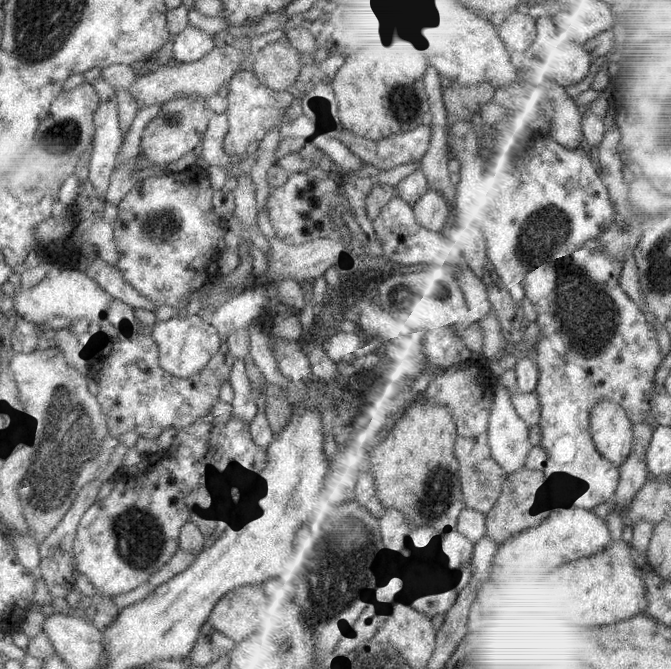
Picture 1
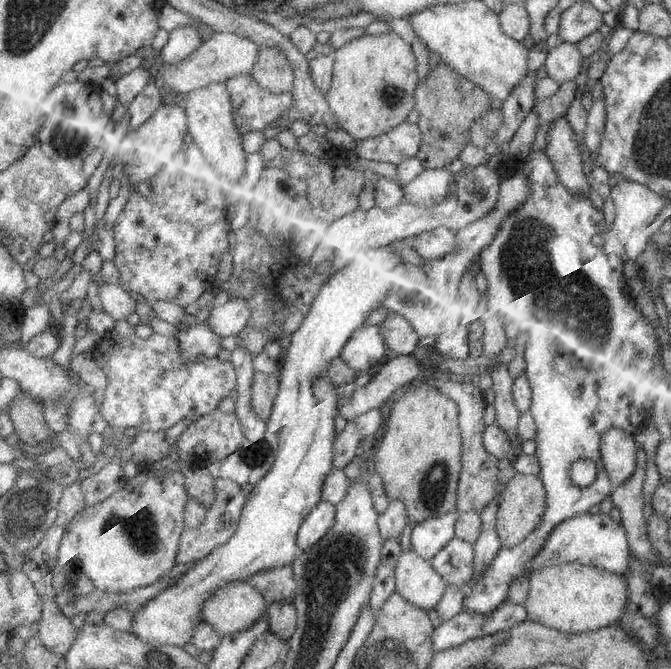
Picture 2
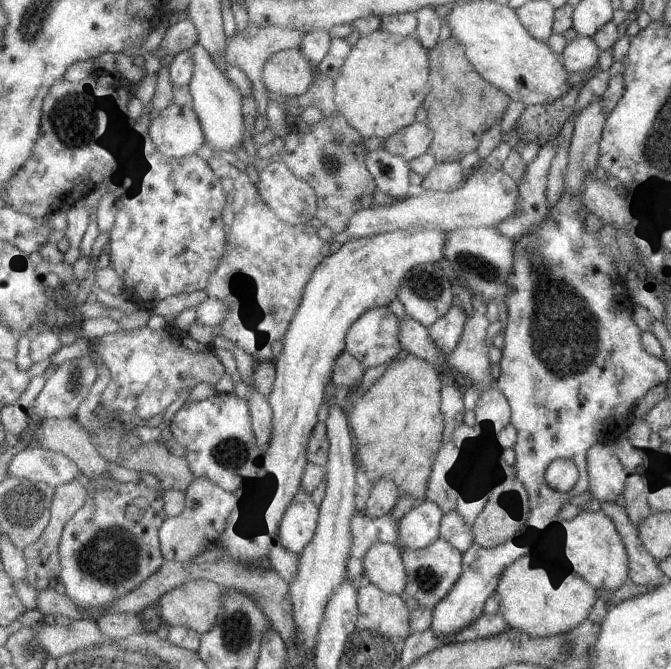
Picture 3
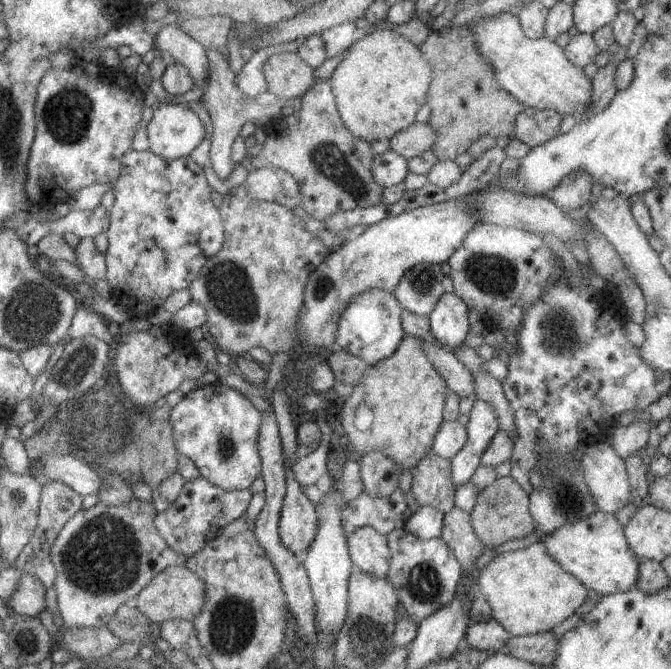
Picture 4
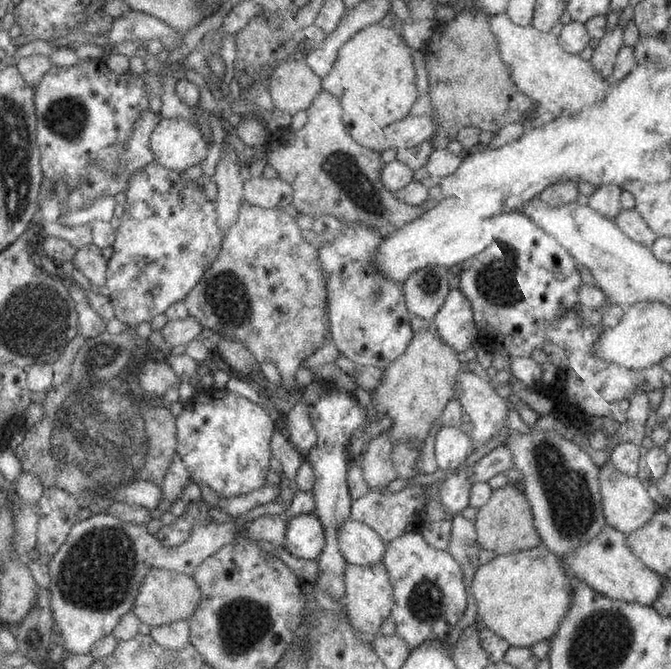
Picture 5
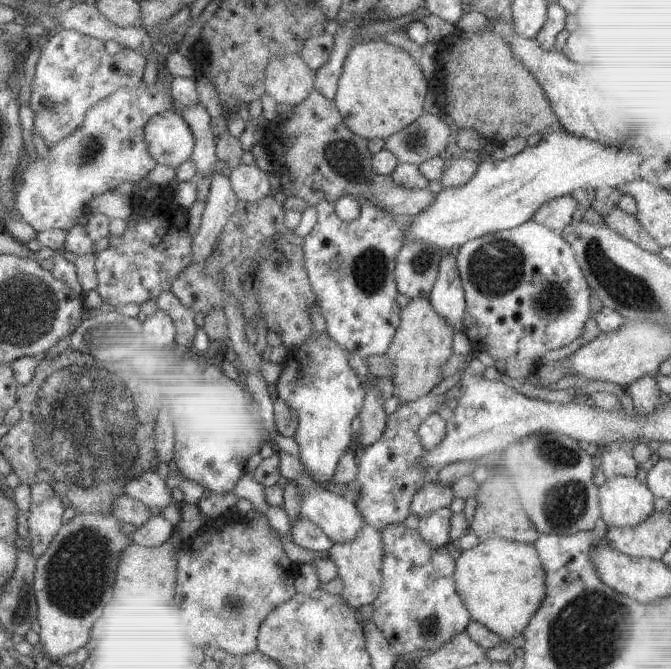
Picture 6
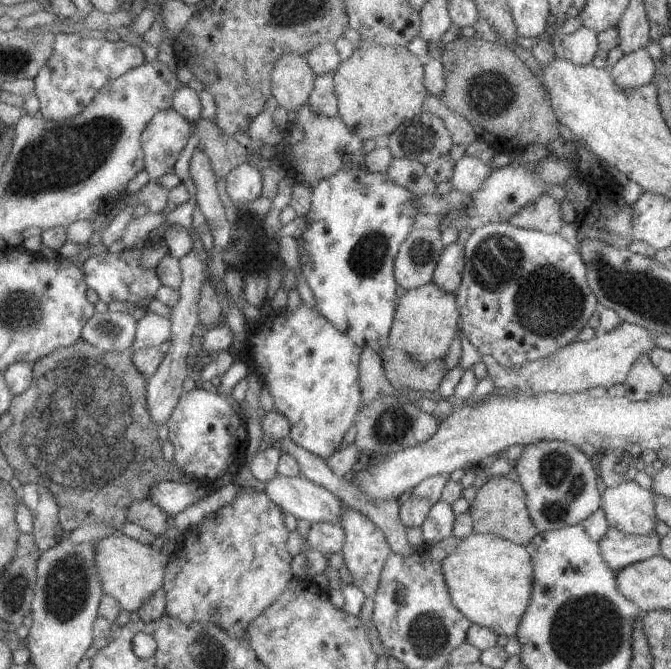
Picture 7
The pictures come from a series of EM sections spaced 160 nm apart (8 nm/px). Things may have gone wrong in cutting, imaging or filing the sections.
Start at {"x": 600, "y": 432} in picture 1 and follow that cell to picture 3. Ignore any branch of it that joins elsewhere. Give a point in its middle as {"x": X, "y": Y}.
{"x": 606, "y": 479}

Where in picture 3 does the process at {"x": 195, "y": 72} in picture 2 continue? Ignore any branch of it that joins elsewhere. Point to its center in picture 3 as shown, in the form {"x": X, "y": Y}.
{"x": 249, "y": 49}

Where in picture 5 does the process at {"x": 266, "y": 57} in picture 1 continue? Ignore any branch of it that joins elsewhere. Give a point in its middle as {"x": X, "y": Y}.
{"x": 292, "y": 86}

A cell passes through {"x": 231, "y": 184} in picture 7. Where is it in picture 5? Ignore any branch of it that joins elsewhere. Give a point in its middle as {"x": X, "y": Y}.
{"x": 274, "y": 194}

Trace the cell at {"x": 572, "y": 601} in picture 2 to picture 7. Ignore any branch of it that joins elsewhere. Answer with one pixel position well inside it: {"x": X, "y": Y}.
{"x": 489, "y": 579}

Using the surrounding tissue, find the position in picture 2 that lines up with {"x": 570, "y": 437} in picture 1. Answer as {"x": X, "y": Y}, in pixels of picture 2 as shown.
{"x": 573, "y": 444}

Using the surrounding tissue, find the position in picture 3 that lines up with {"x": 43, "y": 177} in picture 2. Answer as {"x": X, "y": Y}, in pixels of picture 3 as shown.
{"x": 47, "y": 169}

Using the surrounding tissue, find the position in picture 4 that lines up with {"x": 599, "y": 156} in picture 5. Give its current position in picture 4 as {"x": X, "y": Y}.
{"x": 606, "y": 165}

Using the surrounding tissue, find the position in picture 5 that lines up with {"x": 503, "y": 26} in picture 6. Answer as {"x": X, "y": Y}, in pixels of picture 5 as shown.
{"x": 496, "y": 17}

